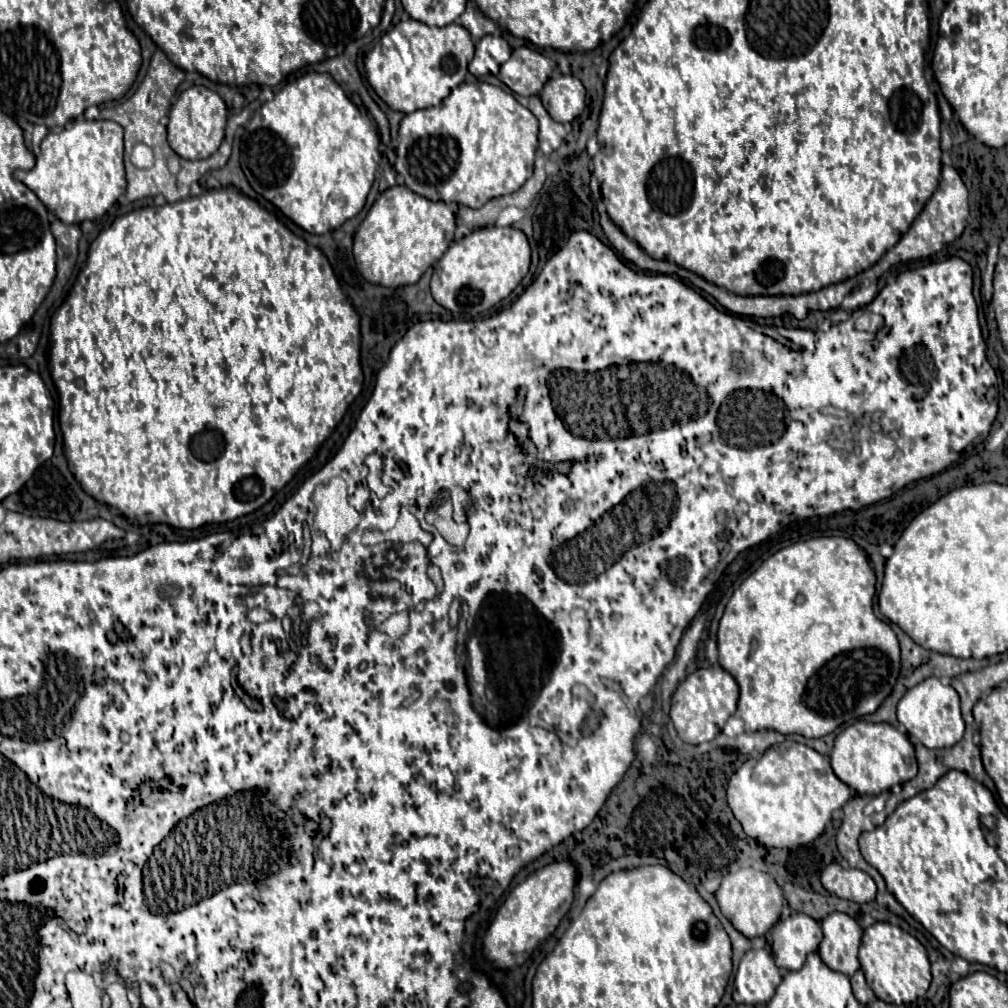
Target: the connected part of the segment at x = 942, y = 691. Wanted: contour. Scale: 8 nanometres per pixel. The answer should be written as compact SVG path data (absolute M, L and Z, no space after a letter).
M935 676L919 682L905 692L897 708L897 718L907 728L907 734L927 748L949 748L957 744L965 732L965 722L959 710L959 694L953 686L943 684Z

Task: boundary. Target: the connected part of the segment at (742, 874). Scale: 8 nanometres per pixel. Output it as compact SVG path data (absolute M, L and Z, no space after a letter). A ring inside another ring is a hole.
M741 868L735 874L727 874L723 878L719 890L715 892L715 898L719 902L721 912L747 938L765 936L773 928L773 924L779 920L781 908L783 908L781 888L775 884L775 880L769 874L759 872L755 868Z

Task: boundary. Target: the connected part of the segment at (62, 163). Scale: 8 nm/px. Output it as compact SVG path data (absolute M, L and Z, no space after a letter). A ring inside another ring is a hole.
M81 120L73 122L61 132L49 132L41 142L41 154L37 156L35 168L25 172L23 182L65 224L81 224L83 220L95 220L103 216L127 188L123 168L123 128L109 120Z

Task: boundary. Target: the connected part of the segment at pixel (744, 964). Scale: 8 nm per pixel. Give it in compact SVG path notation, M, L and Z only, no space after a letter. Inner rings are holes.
M749 950L739 964L735 974L735 1004L765 1004L775 994L775 988L781 982L779 968L773 962L771 952L767 950Z

